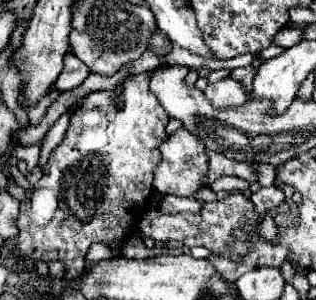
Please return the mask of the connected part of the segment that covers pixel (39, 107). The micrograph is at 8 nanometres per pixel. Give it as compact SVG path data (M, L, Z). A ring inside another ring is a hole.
M52 89L44 99L40 99L34 107L30 107L30 109L26 109L26 113L28 113L28 119L30 119L30 125L38 125L42 119L44 119L44 115L46 115L46 109L52 105L52 101L58 97L58 91L56 89Z

